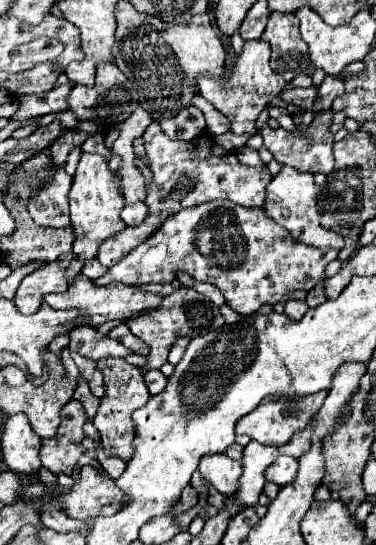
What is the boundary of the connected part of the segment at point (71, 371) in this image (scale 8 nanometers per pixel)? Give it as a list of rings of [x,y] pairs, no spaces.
[[[64,348],[60,356],[62,356],[62,362],[64,362],[64,366],[66,366],[66,374],[68,374],[70,378],[77,380],[79,378],[79,370],[76,364],[74,364],[74,360],[70,358],[70,350]]]

